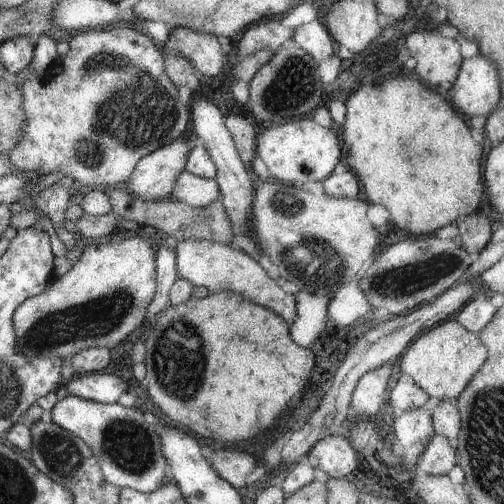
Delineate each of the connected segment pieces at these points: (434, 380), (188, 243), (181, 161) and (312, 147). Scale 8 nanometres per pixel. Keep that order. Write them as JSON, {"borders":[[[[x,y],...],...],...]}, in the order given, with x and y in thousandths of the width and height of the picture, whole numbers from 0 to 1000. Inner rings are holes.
{"borders":[[[[895,633],[831,669],[802,694],[794,710],[798,740],[815,746],[813,756],[837,770],[851,788],[865,788],[873,796],[907,794],[964,718],[966,690],[950,675],[948,663],[925,657],[921,647]]],[[[371,474],[351,484],[351,532],[355,552],[373,556],[383,567],[405,567],[415,581],[458,577],[502,603],[544,615],[552,627],[579,643],[589,623],[589,601],[581,585],[560,575],[560,558],[544,558],[530,540],[484,498],[462,486],[433,478]]],[[[365,272],[274,317],[248,373],[290,401],[339,389],[353,347],[367,337],[381,288]]],[[[595,234],[587,246],[524,250],[508,278],[510,302],[528,325],[540,357],[601,373],[619,359],[641,359],[645,387],[706,395],[716,391],[716,371],[708,351],[690,335],[683,345],[659,345],[675,323],[675,282],[657,256],[627,246],[619,234]]]]}

